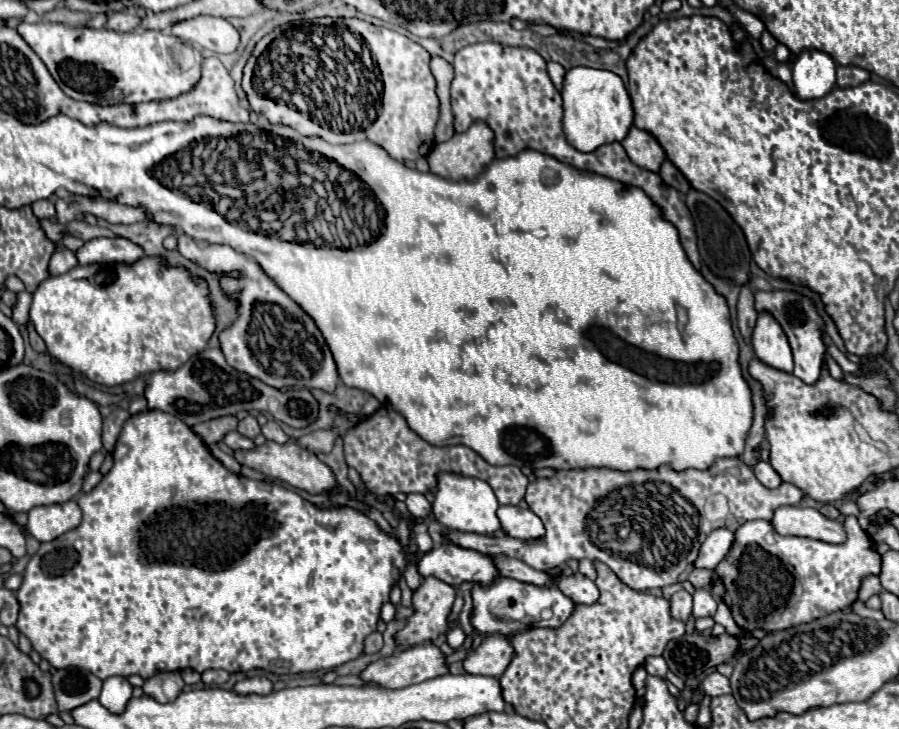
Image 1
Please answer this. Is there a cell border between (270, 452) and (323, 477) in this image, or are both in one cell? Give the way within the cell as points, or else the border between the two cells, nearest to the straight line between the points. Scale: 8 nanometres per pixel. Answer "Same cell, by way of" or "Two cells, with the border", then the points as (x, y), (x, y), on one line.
Same cell, by way of (297, 463)

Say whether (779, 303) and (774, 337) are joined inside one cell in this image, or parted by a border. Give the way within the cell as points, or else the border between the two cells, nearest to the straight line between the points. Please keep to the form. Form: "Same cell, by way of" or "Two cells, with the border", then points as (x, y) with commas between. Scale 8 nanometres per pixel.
Two cells, with the border (759, 315), (761, 313), (771, 314), (786, 333), (793, 354), (794, 369), (792, 373)

